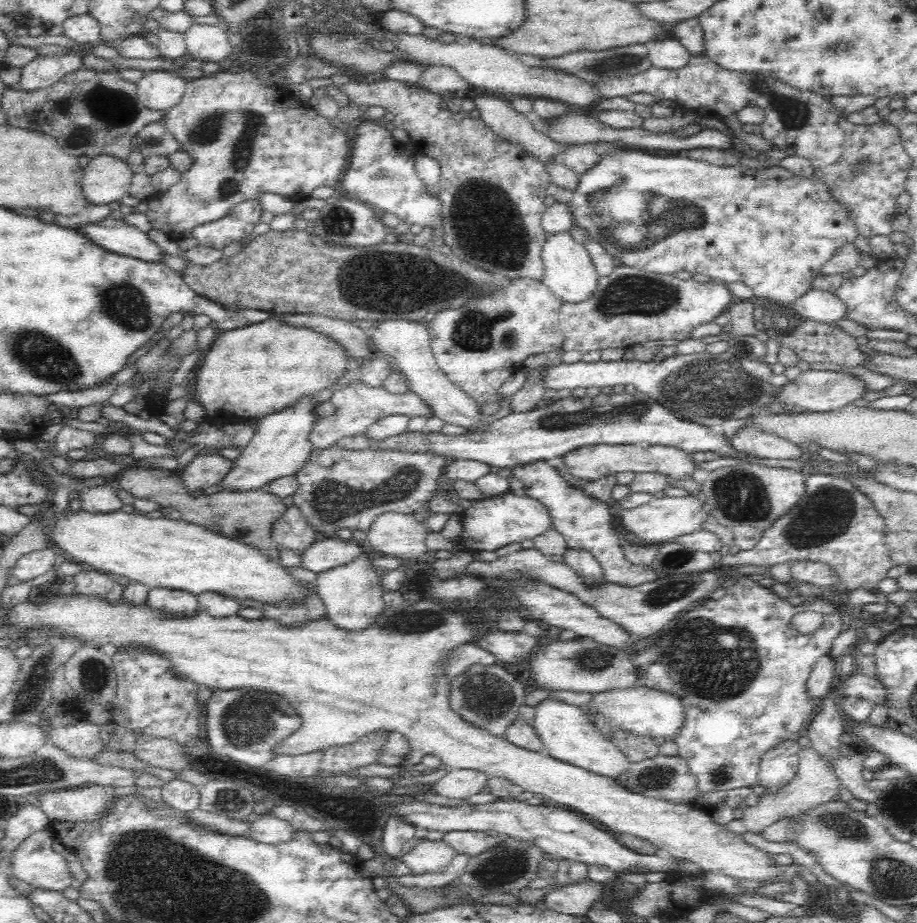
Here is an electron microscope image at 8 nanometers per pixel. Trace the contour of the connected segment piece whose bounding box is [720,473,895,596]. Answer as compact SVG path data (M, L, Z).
M822 473L805 476L804 494L802 498L780 518L764 531L758 544L750 550L722 555L720 569L738 566L769 566L796 561L814 561L834 569L838 580L832 584L831 590L849 596L852 590L862 588L868 592L877 592L879 582L888 577L888 571L895 565L891 559L891 550L887 547L885 538L888 527L883 516L876 510L872 499L855 488L850 480Z

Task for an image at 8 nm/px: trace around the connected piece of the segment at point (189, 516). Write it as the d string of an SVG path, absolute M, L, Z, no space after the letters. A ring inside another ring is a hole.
M128 468L114 484L116 488L128 490L135 498L147 498L163 507L178 510L180 520L186 523L201 525L204 529L252 545L264 552L273 546L270 531L273 530L276 518L280 518L287 507L279 496L274 496L264 488L250 488L250 490L238 488L232 491L222 489L221 492L194 497L182 486L180 476L172 476L172 472L160 469Z

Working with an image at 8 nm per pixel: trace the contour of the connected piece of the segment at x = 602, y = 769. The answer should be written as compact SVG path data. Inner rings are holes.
M557 699L542 700L534 706L534 721L530 725L544 745L545 754L555 760L619 781L629 768L626 756L597 730L582 707Z

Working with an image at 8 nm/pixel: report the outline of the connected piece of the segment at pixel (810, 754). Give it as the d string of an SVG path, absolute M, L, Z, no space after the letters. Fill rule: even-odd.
M812 748L799 750L799 764L797 772L794 774L794 779L778 791L772 793L761 792L758 804L756 806L748 806L743 810L742 823L744 828L746 828L745 832L760 834L760 832L766 830L768 826L772 826L778 820L791 818L800 814L800 812L804 812L804 810L808 810L808 808L838 799L841 786L835 771L828 768L827 762L818 752Z

